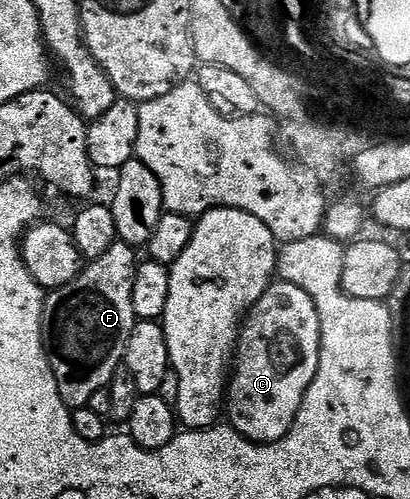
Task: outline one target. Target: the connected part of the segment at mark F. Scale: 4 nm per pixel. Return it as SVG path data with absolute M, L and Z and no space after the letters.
M118 239L107 255L88 262L71 283L45 298L41 316L45 354L59 383L59 395L70 410L86 408L91 395L108 389L115 371L125 363L127 339L139 320L133 302L137 253L134 246Z

